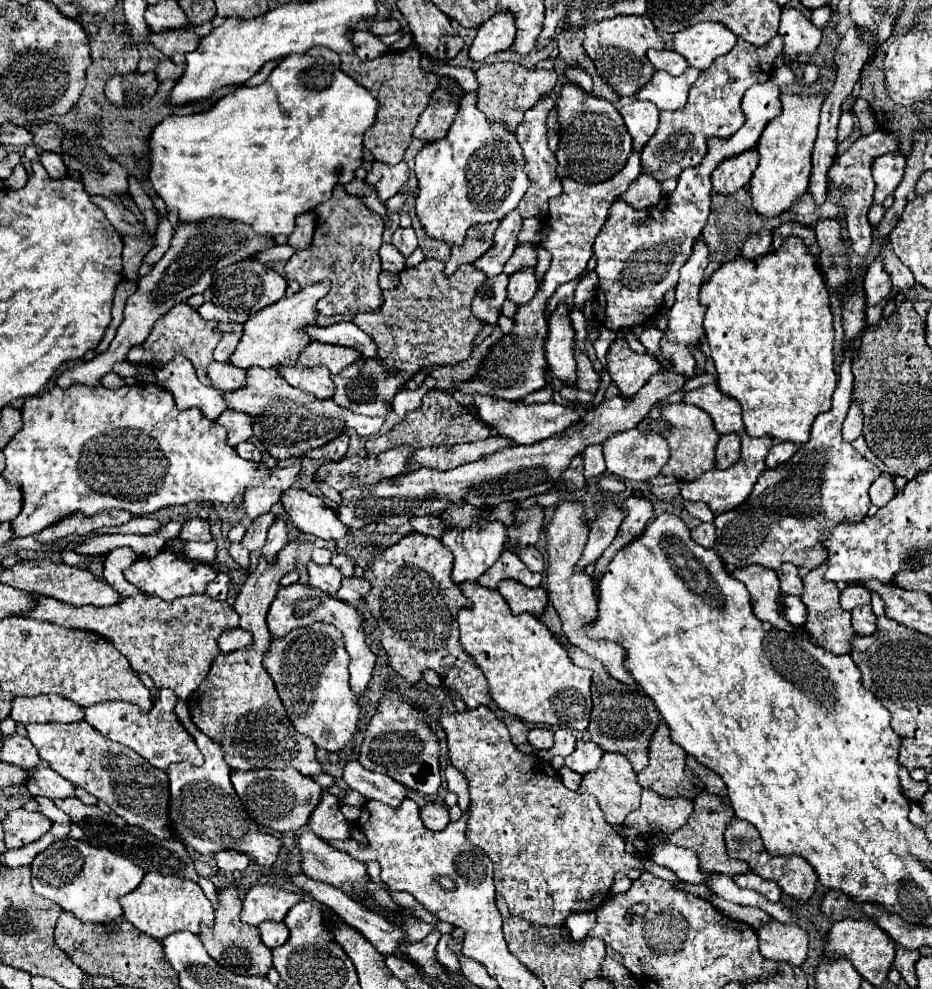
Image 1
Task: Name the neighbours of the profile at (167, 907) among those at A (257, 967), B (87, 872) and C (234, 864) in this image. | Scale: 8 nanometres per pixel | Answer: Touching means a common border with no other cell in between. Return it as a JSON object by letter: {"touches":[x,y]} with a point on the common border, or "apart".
{"A":{"touches":[213,922]},"B":{"touches":[128,893]},"C":"apart"}

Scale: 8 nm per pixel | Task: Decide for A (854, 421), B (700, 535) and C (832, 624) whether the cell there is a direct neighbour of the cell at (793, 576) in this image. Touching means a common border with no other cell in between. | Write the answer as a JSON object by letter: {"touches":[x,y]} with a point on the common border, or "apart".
{"A":"apart","B":"apart","C":{"touches":[803,584]}}

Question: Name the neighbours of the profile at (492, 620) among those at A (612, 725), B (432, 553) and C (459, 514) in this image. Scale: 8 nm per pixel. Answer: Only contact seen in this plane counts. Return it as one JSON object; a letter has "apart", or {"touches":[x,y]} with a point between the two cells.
{"A":{"touches":[590,680]},"B":{"touches":[469,653]},"C":{"touches":[468,580]}}

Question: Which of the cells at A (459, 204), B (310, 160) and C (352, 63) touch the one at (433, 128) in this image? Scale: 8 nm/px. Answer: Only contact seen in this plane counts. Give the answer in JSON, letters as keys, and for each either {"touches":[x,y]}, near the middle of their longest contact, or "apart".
{"A":{"touches":[452,122]},"B":"apart","C":{"touches":[424,108]}}

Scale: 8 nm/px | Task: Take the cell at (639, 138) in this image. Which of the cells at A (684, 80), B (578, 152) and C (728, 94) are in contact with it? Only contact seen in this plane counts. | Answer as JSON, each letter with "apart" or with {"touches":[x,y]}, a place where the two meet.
{"A":{"touches":[648,101]},"B":{"touches":[627,130]},"C":{"touches":[653,133]}}

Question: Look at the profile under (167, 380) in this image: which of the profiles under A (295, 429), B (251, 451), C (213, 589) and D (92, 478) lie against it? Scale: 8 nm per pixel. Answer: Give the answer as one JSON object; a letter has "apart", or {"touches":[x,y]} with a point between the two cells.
{"A":{"touches":[225,400]},"B":"apart","C":"apart","D":{"touches":[186,408]}}

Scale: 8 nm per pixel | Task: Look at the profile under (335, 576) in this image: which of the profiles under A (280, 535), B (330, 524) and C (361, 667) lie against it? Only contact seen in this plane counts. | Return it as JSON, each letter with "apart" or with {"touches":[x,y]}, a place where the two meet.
{"A":"apart","B":"apart","C":{"touches":[321,590]}}

